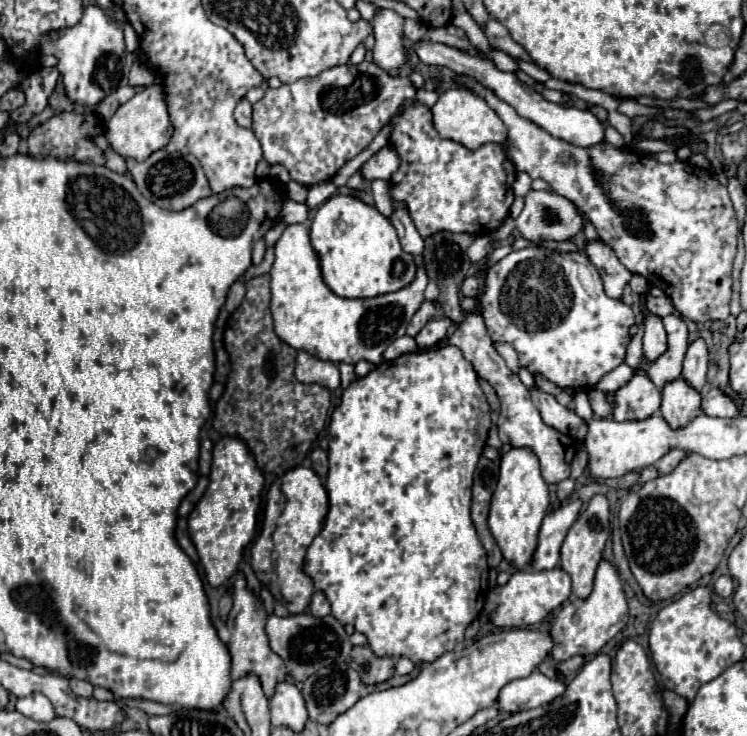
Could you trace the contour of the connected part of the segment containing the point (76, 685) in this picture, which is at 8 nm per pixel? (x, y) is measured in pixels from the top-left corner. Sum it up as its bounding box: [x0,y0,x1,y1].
[70,678,94,696]

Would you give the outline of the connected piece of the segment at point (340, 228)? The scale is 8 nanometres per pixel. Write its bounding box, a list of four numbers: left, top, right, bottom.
[310,196,414,298]

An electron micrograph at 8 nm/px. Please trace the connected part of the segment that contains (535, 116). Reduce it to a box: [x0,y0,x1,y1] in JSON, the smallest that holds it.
[412,40,606,146]

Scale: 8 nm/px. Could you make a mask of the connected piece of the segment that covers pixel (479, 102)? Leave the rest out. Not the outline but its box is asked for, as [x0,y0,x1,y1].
[432,88,506,150]

